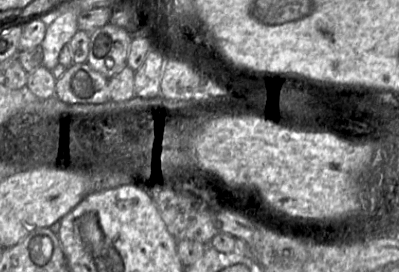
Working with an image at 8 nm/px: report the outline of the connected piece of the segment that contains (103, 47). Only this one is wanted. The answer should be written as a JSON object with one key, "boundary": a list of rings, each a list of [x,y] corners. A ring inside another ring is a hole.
{"boundary":[[[112,23],[89,34],[87,63],[93,70],[110,79],[127,65],[133,36],[125,28]]]}

